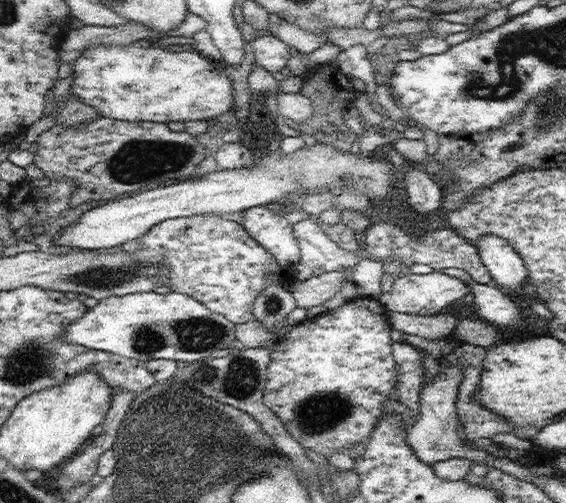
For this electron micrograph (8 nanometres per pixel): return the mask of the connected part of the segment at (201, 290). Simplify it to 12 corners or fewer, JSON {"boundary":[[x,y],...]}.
{"boundary":[[220,214],[166,219],[136,245],[171,265],[164,289],[236,325],[294,282]]}

